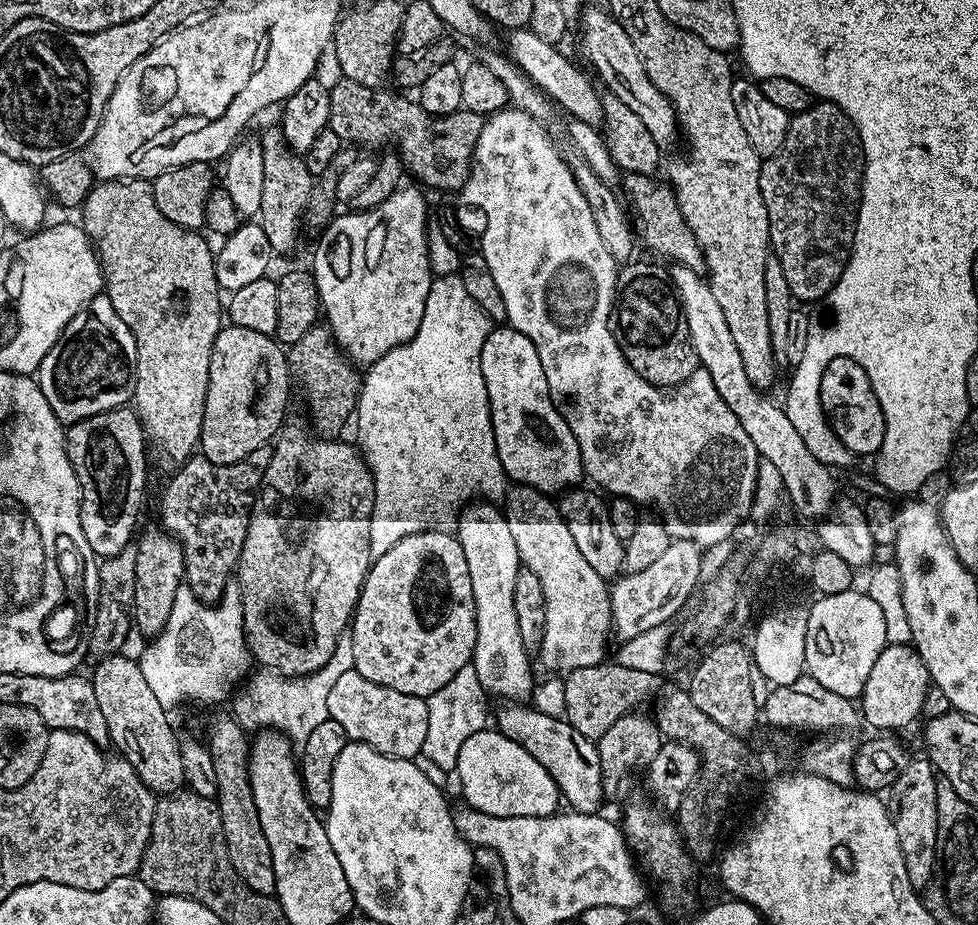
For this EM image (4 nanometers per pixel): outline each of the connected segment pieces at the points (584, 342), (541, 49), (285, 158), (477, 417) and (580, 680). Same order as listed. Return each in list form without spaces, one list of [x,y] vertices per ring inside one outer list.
[[[505,106],[498,112],[487,117],[482,126],[482,134],[478,134],[476,143],[476,155],[472,169],[468,172],[468,181],[464,183],[462,197],[472,208],[477,208],[484,215],[484,233],[480,236],[478,251],[486,258],[486,266],[490,266],[490,274],[494,274],[494,283],[498,291],[502,293],[502,302],[506,302],[507,323],[516,328],[538,350],[538,358],[542,358],[542,370],[546,370],[546,382],[550,386],[550,394],[558,414],[566,418],[566,426],[574,434],[578,442],[578,450],[582,454],[582,466],[585,477],[597,484],[597,489],[603,490],[609,497],[625,496],[638,506],[653,504],[660,513],[664,529],[673,540],[689,540],[699,544],[701,549],[707,550],[713,544],[722,544],[729,539],[728,535],[739,526],[740,523],[749,519],[752,510],[752,499],[756,490],[756,475],[760,456],[757,455],[754,443],[749,435],[742,430],[738,418],[734,416],[733,410],[722,400],[714,381],[706,369],[697,367],[686,382],[682,382],[675,390],[665,390],[654,387],[646,378],[642,378],[628,364],[624,352],[620,348],[620,341],[614,335],[614,328],[610,321],[614,316],[614,297],[616,295],[616,273],[618,265],[616,259],[606,250],[606,242],[602,242],[602,234],[598,234],[598,226],[594,222],[592,207],[586,202],[582,190],[578,186],[575,174],[572,173],[569,161],[560,157],[558,149],[552,145],[550,137],[544,133],[544,128],[539,124],[537,117],[531,112],[524,112],[515,106]]]
[[[514,28],[508,33],[507,55],[517,68],[540,89],[554,104],[561,104],[567,115],[591,125],[599,125],[604,119],[604,104],[601,93],[596,93],[587,76],[575,68],[555,44],[543,41],[529,28]]]
[[[273,130],[262,136],[264,148],[264,181],[262,182],[262,206],[258,223],[270,242],[273,253],[292,252],[296,248],[296,239],[302,231],[302,217],[305,215],[307,198],[310,196],[314,178],[304,165],[303,155],[289,148],[283,135]]]
[[[459,275],[438,276],[430,286],[418,334],[414,334],[408,344],[378,358],[363,373],[354,428],[356,424],[355,439],[374,478],[374,510],[370,518],[373,553],[390,550],[390,546],[415,532],[431,532],[443,529],[448,523],[451,525],[465,505],[477,498],[488,502],[505,499],[510,481],[498,458],[480,361],[489,331],[487,314],[470,294],[466,294],[466,286],[462,286]]]
[[[601,662],[594,666],[576,668],[563,677],[564,681],[564,716],[578,730],[578,734],[586,734],[586,738],[599,741],[618,718],[630,711],[639,709],[640,703],[651,692],[660,688],[661,677],[655,672],[634,670],[626,674],[619,663]]]

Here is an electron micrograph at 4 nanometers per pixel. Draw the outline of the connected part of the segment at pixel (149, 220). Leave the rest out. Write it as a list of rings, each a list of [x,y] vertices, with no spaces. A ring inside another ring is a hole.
[[[102,180],[93,183],[88,197],[84,199],[83,212],[82,227],[96,250],[100,268],[104,272],[104,292],[114,310],[118,310],[118,318],[122,318],[130,334],[134,334],[134,411],[140,418],[147,443],[154,453],[155,467],[157,464],[165,474],[171,474],[188,461],[200,443],[212,347],[222,327],[222,289],[216,277],[214,248],[200,237],[199,231],[170,222],[170,218],[158,210],[151,183],[146,180]]]

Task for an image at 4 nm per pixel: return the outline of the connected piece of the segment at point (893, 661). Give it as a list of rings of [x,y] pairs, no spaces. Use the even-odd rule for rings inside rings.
[[[889,643],[878,654],[878,662],[870,669],[870,678],[858,698],[858,712],[872,730],[896,730],[904,728],[912,719],[921,715],[923,699],[927,694],[930,681],[928,671],[916,649],[907,643]]]

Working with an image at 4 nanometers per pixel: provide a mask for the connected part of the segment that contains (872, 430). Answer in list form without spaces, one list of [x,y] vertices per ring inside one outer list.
[[[839,356],[825,364],[821,372],[820,400],[824,404],[824,415],[836,436],[852,453],[857,457],[879,453],[884,441],[884,415],[878,406],[870,378],[858,362]]]

